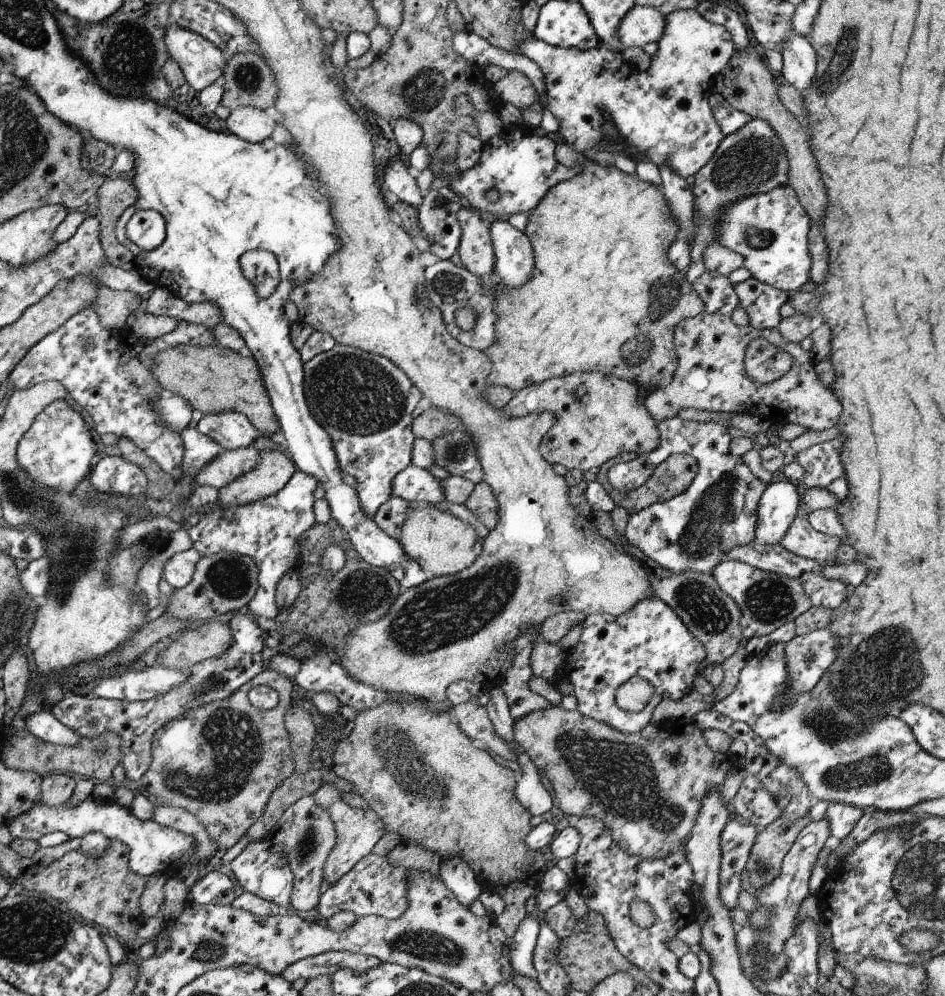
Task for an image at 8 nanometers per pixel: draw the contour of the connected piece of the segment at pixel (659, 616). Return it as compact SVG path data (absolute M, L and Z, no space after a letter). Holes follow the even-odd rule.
M654 594L644 598L634 608L620 614L591 614L583 622L582 634L579 642L565 651L563 662L563 676L570 679L574 696L577 698L577 710L588 718L609 724L612 728L623 734L637 734L650 721L652 721L653 710L665 699L680 700L693 690L694 678L700 672L700 664L706 658L706 650L702 642L698 642L678 615L662 602ZM640 676L654 686L654 696L648 702L648 706L640 712L626 712L622 710L615 701L616 690L626 680Z

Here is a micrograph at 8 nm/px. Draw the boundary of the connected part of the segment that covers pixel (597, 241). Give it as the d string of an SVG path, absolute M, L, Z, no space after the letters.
M568 144L556 147L556 160L566 168L582 165L582 172L576 174L574 178L560 182L546 192L546 196L540 200L540 204L529 213L528 222L523 232L528 237L534 253L534 270L528 276L528 282L520 284L520 288L508 288L502 282L494 284L498 290L498 296L494 300L494 312L496 312L496 322L494 322L494 334L496 342L484 350L484 354L492 362L492 370L488 376L488 384L492 386L505 386L512 392L540 384L551 378L562 378L563 376L574 374L574 372L601 372L606 375L617 375L628 382L632 382L638 388L650 388L652 391L666 388L673 381L677 368L676 349L674 348L674 330L678 322L702 314L704 302L692 288L683 271L678 270L674 264L668 260L668 248L676 240L678 234L678 222L670 214L670 208L664 200L659 186L648 184L640 180L637 176L625 174L614 165L600 166L600 163L578 154L578 149L574 150Z

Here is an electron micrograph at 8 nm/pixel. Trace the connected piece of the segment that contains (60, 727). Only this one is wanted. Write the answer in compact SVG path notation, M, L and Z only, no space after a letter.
M43 709L23 720L23 725L43 742L62 746L80 744L79 734L71 728L66 728L52 712Z

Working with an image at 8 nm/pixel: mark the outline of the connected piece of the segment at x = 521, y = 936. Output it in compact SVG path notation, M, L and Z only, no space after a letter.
M534 914L526 915L518 930L511 939L511 963L513 973L517 977L534 978L536 980L536 968L534 968L533 954L540 932L540 918Z

